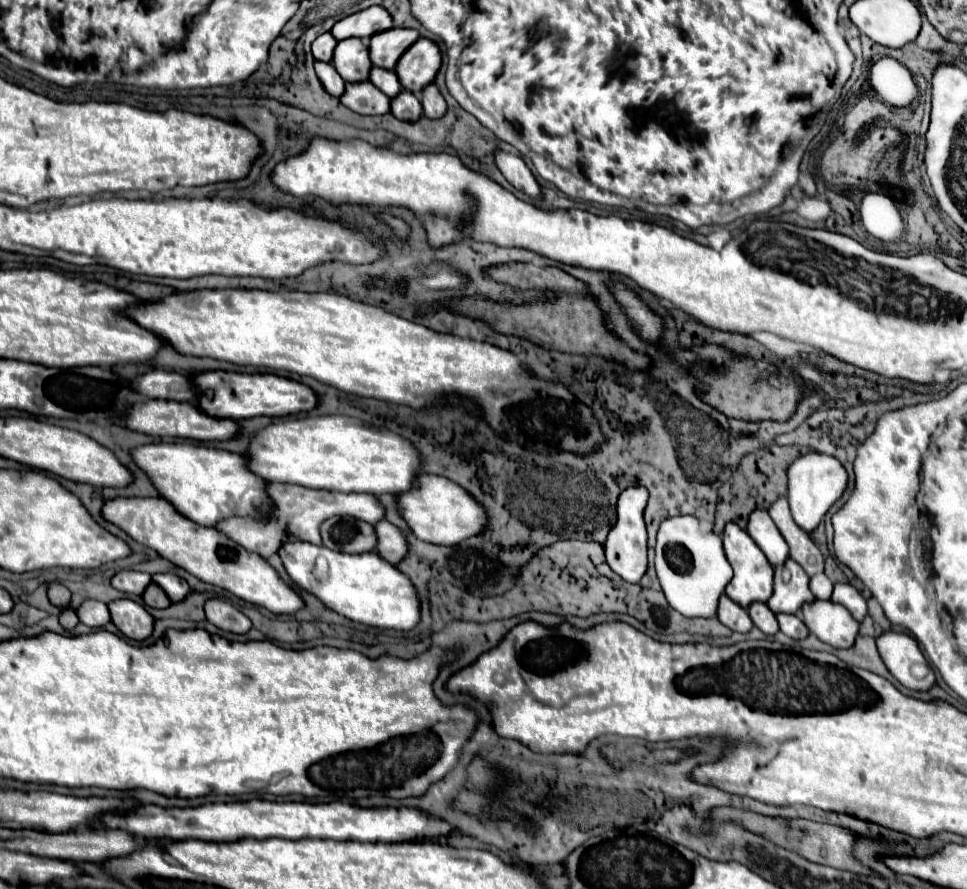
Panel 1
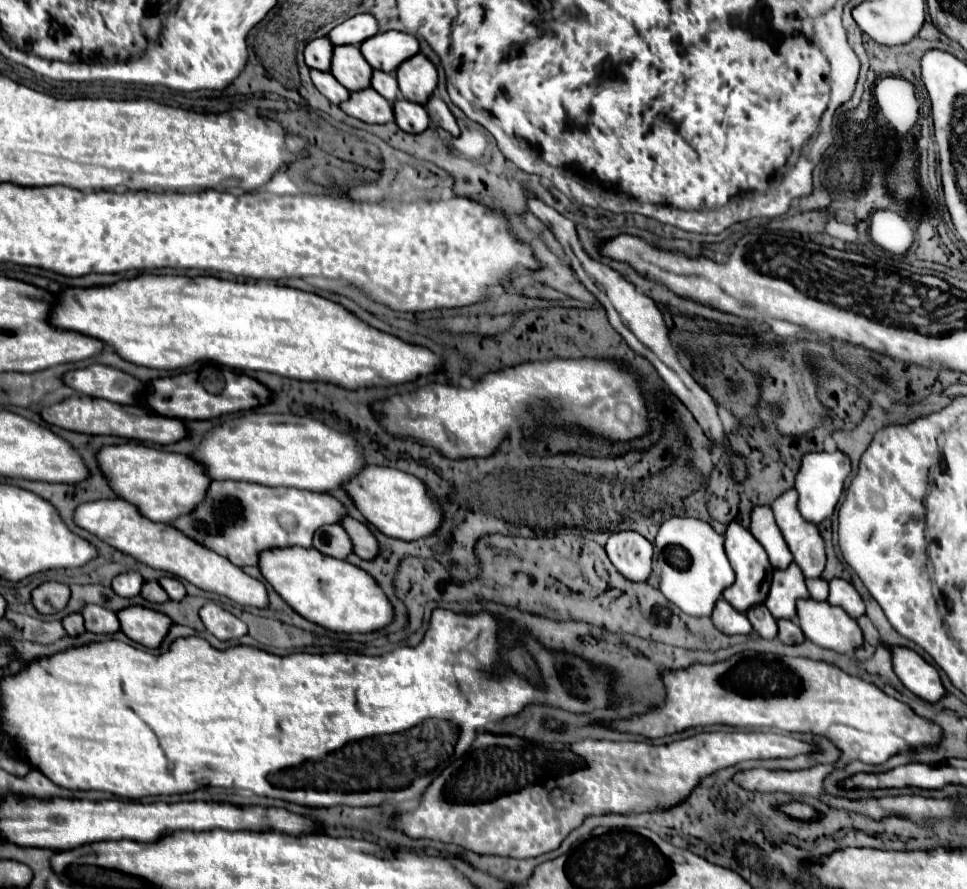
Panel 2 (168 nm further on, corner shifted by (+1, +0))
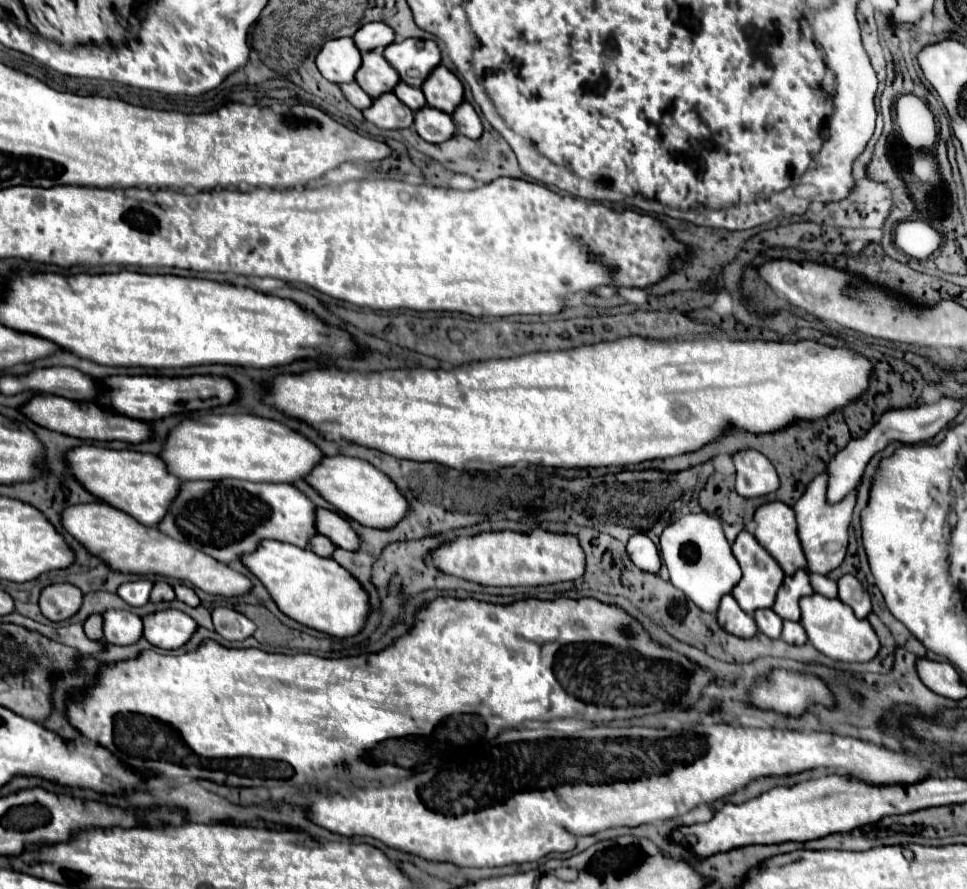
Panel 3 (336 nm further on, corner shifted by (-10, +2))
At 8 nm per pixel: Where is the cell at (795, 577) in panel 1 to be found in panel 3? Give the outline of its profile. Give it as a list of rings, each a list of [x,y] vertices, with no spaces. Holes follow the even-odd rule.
[[[799,569],[795,575],[783,579],[783,585],[777,591],[777,599],[775,599],[773,611],[781,619],[799,621],[801,619],[799,599],[805,597],[805,595],[811,595],[811,593],[813,593],[813,587],[809,583],[809,573],[805,569]]]

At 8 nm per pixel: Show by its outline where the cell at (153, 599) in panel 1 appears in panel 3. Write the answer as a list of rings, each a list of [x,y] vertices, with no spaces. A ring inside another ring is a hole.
[[[157,581],[153,591],[151,591],[151,601],[153,603],[159,603],[159,601],[173,601],[175,599],[175,593],[173,593],[173,587],[165,581]]]

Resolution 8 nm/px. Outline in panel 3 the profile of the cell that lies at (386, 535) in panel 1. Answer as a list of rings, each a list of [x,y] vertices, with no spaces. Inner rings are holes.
[[[317,509],[317,531],[321,535],[327,535],[341,549],[347,549],[347,551],[359,549],[357,531],[351,527],[351,521],[337,511]]]

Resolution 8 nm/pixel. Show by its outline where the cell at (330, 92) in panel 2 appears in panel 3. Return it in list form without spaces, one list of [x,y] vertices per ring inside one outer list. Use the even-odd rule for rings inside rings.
[[[341,83],[339,89],[343,91],[345,99],[357,109],[367,109],[373,103],[373,99],[357,83]]]

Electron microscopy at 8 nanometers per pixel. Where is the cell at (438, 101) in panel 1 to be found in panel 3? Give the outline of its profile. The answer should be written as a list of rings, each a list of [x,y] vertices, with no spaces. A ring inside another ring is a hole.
[[[459,103],[459,107],[453,111],[453,123],[457,127],[457,133],[467,135],[469,139],[479,139],[483,133],[483,125],[479,115],[475,113],[475,109],[469,103]]]

